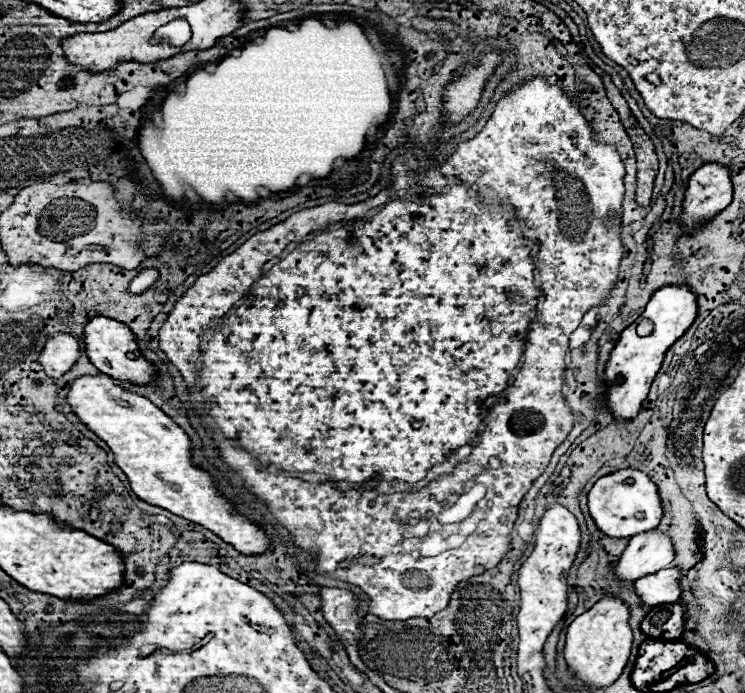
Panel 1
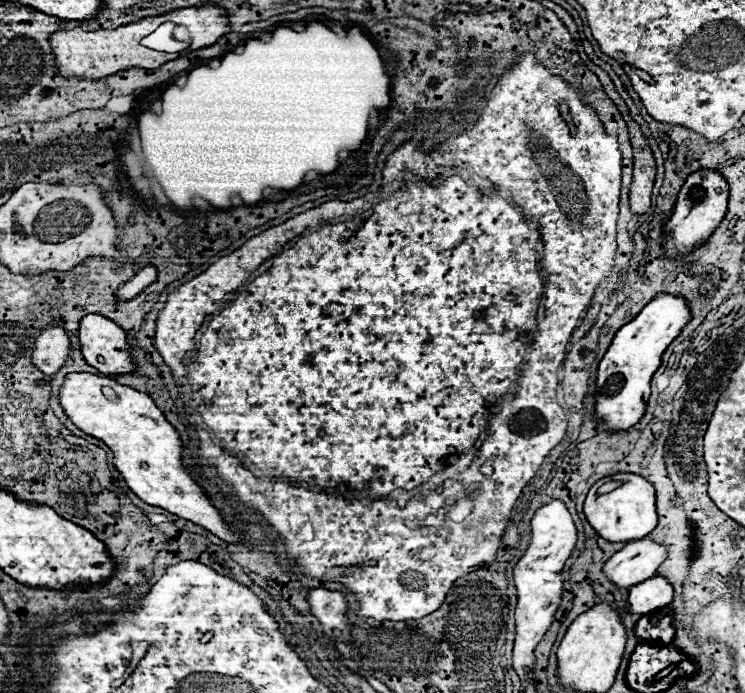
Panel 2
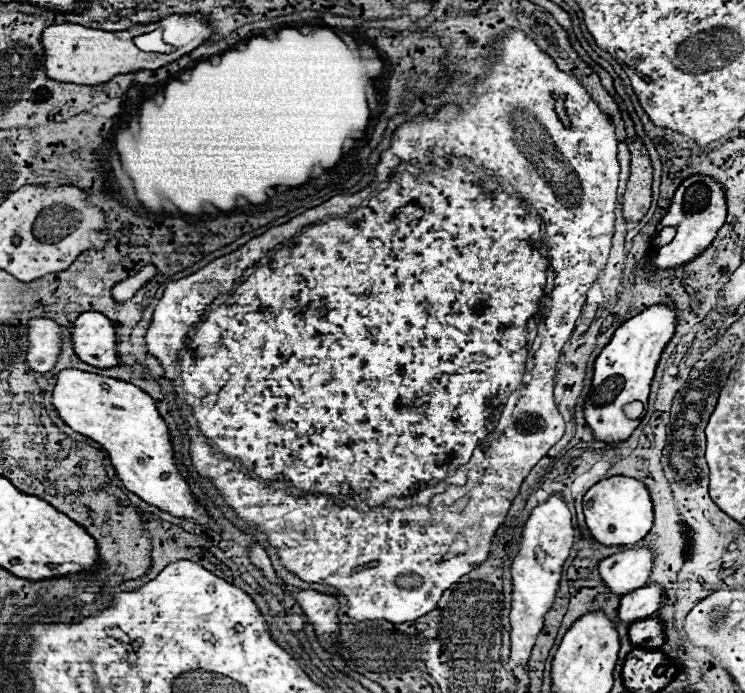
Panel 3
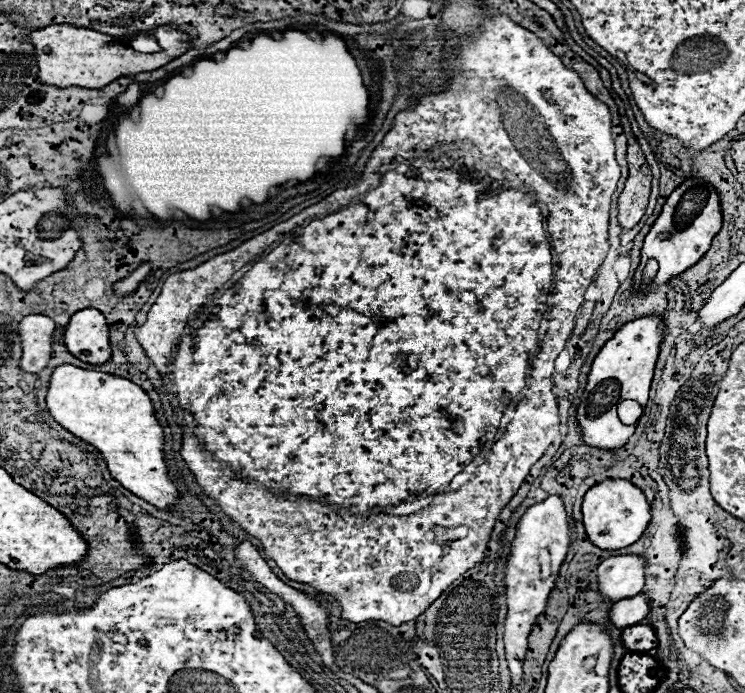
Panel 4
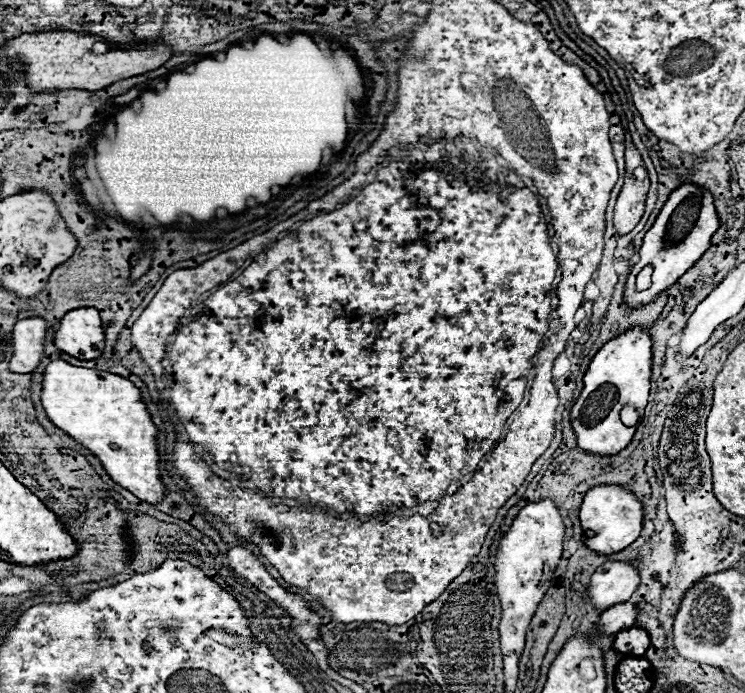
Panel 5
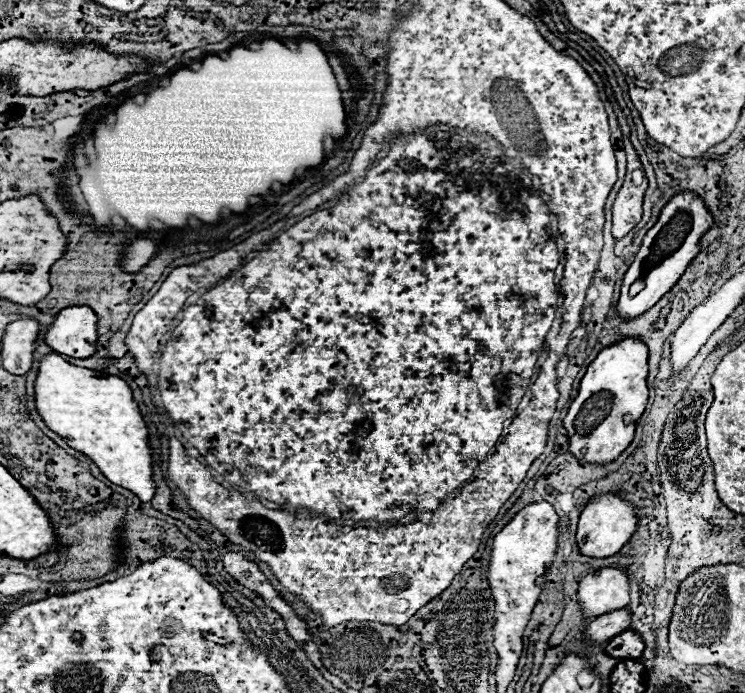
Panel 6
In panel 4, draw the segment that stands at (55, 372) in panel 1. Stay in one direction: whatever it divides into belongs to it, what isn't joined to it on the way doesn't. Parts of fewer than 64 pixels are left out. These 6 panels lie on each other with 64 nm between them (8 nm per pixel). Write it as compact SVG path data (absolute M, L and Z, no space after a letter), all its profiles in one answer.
M26 316L20 326L20 344L22 344L22 358L20 370L24 372L40 372L46 368L52 356L52 334L54 322L46 316Z

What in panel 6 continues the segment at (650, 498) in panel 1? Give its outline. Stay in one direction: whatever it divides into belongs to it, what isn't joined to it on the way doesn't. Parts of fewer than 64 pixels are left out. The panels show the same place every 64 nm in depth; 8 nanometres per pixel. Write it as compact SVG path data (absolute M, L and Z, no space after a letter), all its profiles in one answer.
M602 494L592 498L582 510L576 530L576 544L580 548L580 554L586 554L588 558L608 558L610 554L616 554L630 540L634 530L636 530L636 516L632 504L620 496Z

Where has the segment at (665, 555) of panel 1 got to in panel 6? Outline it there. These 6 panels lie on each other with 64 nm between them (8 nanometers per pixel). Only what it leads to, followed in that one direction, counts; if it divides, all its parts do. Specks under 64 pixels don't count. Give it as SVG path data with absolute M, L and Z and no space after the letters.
M600 568L580 580L578 604L584 618L598 618L628 606L628 574L618 568Z

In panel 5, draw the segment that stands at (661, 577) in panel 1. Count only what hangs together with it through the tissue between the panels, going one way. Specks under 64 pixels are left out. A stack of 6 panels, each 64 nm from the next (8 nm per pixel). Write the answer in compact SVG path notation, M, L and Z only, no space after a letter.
M624 602L622 606L614 606L610 610L604 610L598 620L598 632L602 636L618 634L622 630L628 630L636 622L636 606L632 602Z

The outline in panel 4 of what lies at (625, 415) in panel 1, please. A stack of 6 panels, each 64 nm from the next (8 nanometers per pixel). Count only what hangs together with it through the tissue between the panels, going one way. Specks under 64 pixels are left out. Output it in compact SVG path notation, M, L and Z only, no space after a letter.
M658 316L632 320L622 326L622 330L618 330L618 334L614 334L614 338L610 338L594 358L588 374L588 384L576 408L576 418L586 446L600 450L618 450L634 434L636 426L624 426L616 414L616 408L622 400L636 400L640 406L646 406L654 362L658 358L658 346L662 342L662 330L664 324Z

